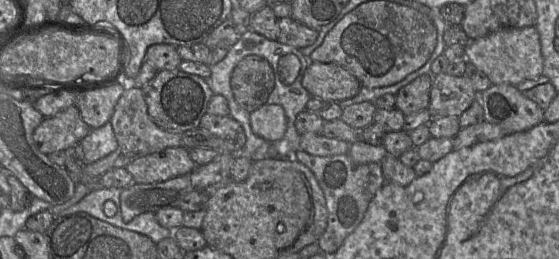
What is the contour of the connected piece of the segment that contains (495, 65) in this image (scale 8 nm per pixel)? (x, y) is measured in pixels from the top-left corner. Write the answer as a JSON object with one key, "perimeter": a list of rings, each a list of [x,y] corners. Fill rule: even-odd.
{"perimeter":[[[535,26],[503,28],[487,36],[472,40],[465,47],[468,63],[483,71],[495,84],[517,86],[525,80],[537,79],[543,72],[540,36]]]}

